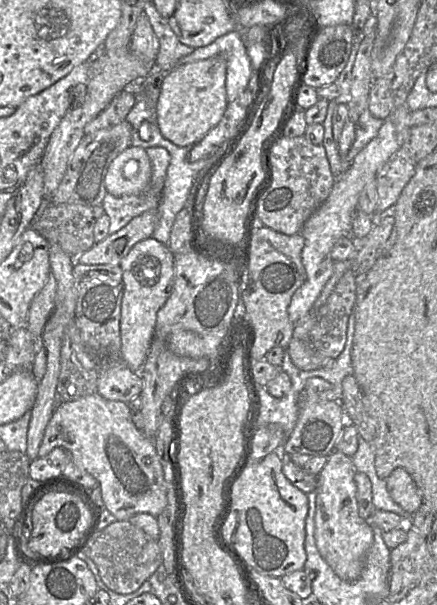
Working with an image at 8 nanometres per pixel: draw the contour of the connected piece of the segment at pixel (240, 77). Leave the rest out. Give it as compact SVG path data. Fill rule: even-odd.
M240 29L220 36L207 46L194 49L192 53L182 57L178 65L215 56L223 57L226 61L225 89L229 103L247 88L253 70Z

